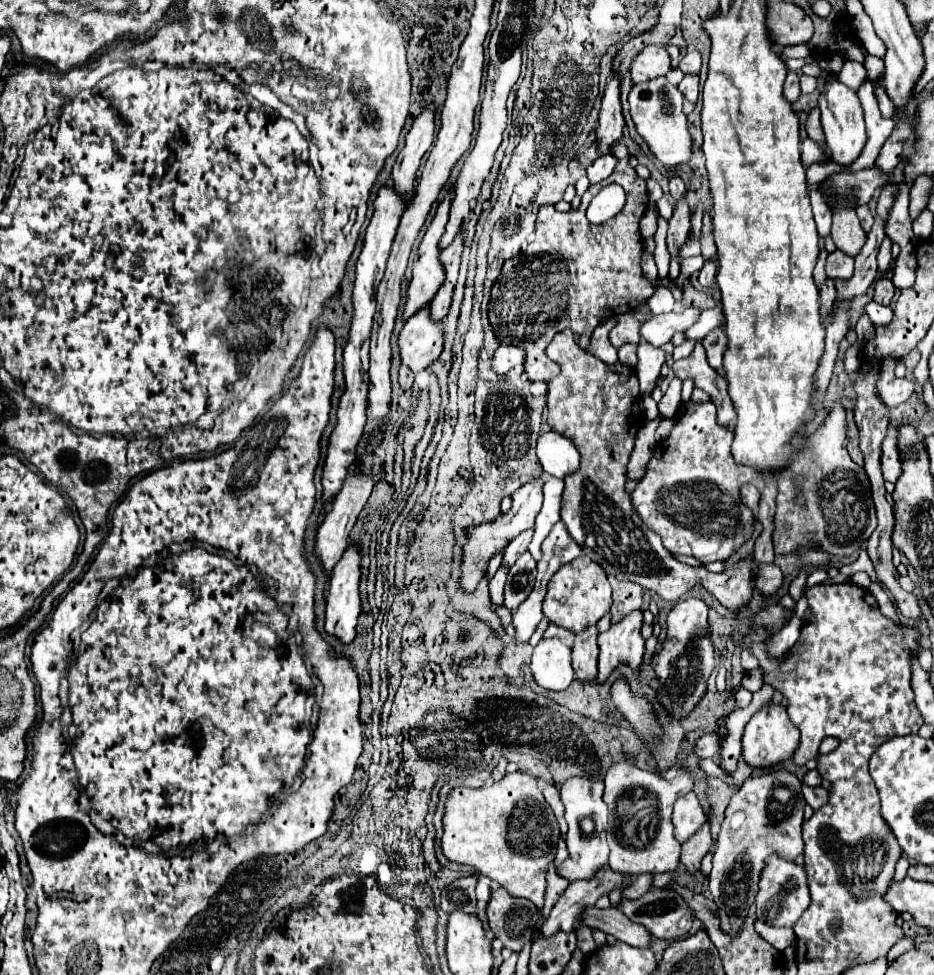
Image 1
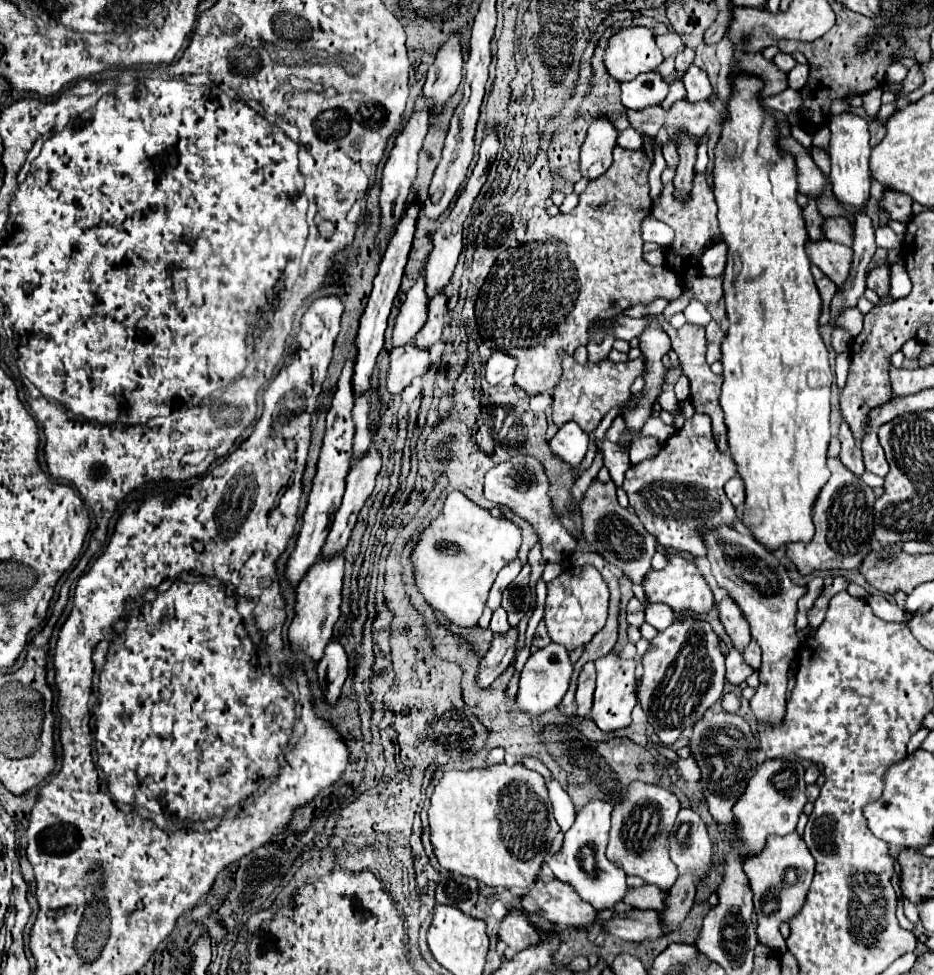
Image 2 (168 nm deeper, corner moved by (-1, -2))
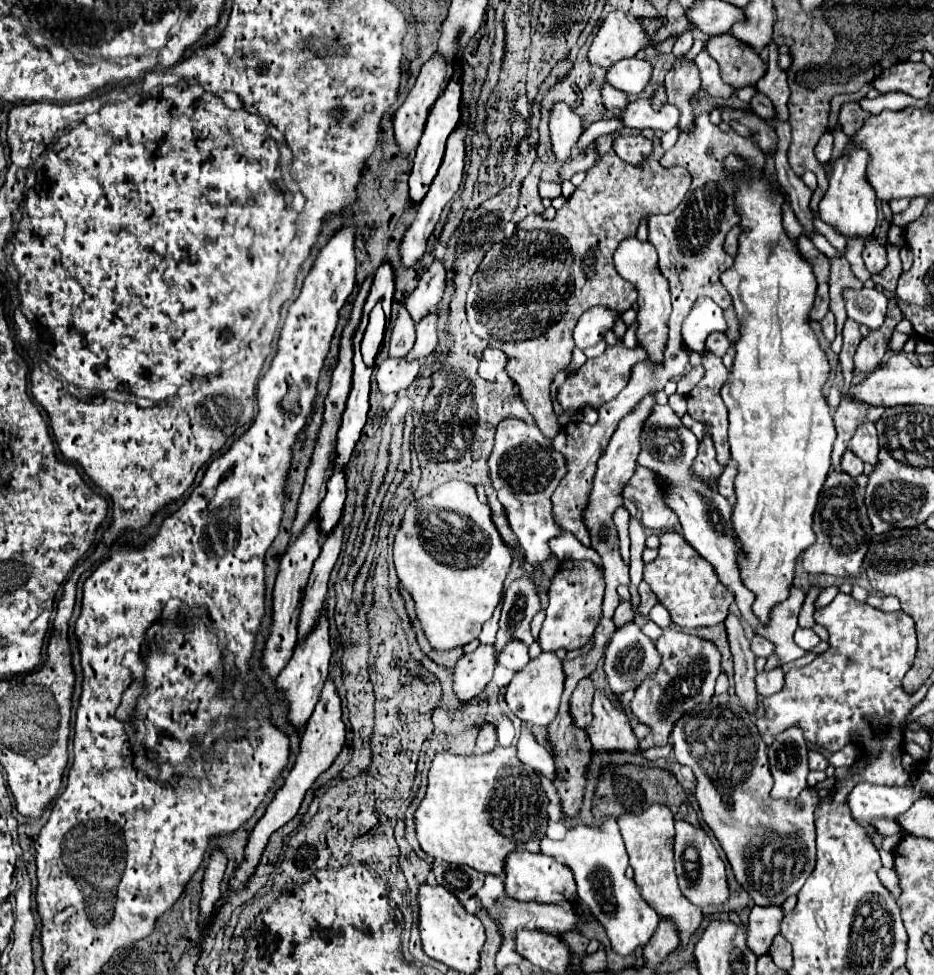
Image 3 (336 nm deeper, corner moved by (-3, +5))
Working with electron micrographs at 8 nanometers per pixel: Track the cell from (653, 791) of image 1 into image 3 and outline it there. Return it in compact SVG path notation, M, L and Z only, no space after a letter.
M654 803L640 813L624 813L618 817L618 827L630 855L630 867L634 869L634 881L640 885L640 893L648 905L662 917L670 917L680 931L680 947L688 943L688 937L698 929L702 921L700 907L692 905L680 891L674 873L672 857L672 835L674 835L674 813L662 803Z

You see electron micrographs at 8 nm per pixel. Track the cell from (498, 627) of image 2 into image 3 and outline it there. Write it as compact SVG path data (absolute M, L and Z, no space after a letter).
M510 639L504 649L498 653L498 663L512 669L512 671L520 671L526 663L528 663L528 645L520 643L518 639Z

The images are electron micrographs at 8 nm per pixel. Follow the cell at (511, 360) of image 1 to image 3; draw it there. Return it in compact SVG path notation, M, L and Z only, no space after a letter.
M488 347L484 353L482 353L482 361L480 361L480 367L478 367L478 375L484 377L486 381L494 381L496 375L500 371L504 371L508 363L508 355L500 349L494 349L494 347Z

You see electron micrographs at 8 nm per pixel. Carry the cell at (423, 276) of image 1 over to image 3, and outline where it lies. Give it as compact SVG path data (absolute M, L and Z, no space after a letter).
M406 307L400 309L398 319L394 323L392 335L390 335L390 355L392 357L406 357L414 343L414 333L416 333L416 323L406 311Z

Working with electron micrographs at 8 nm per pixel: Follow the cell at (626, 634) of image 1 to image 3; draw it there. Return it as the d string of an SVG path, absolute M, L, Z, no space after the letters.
M596 689L594 719L588 725L588 735L592 741L592 749L596 751L636 751L638 739L630 727L626 711L618 705L614 695L606 695L602 689Z

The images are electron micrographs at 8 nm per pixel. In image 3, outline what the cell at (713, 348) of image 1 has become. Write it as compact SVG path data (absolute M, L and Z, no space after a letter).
M714 331L714 333L710 333L710 335L708 335L708 339L706 339L706 347L708 347L714 355L724 357L724 355L726 355L726 351L730 349L730 341L728 341L728 337L726 337L724 333Z

